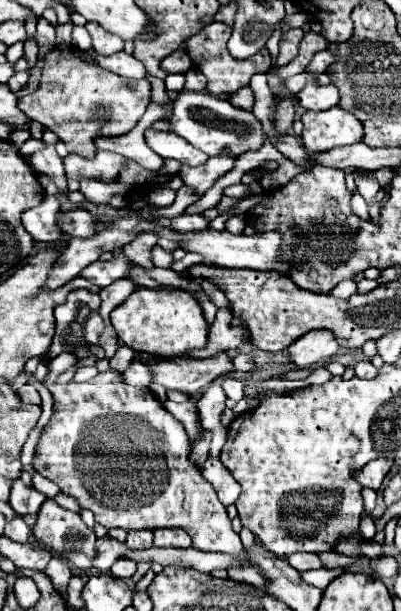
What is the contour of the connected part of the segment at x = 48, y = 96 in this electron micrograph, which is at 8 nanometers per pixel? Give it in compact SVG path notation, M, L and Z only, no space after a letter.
M75 47L51 49L43 57L43 73L37 91L19 99L21 111L53 131L69 149L69 153L93 159L97 153L97 137L117 137L129 133L151 99L151 85L147 79L135 81L97 67L97 63L85 63L77 59Z

